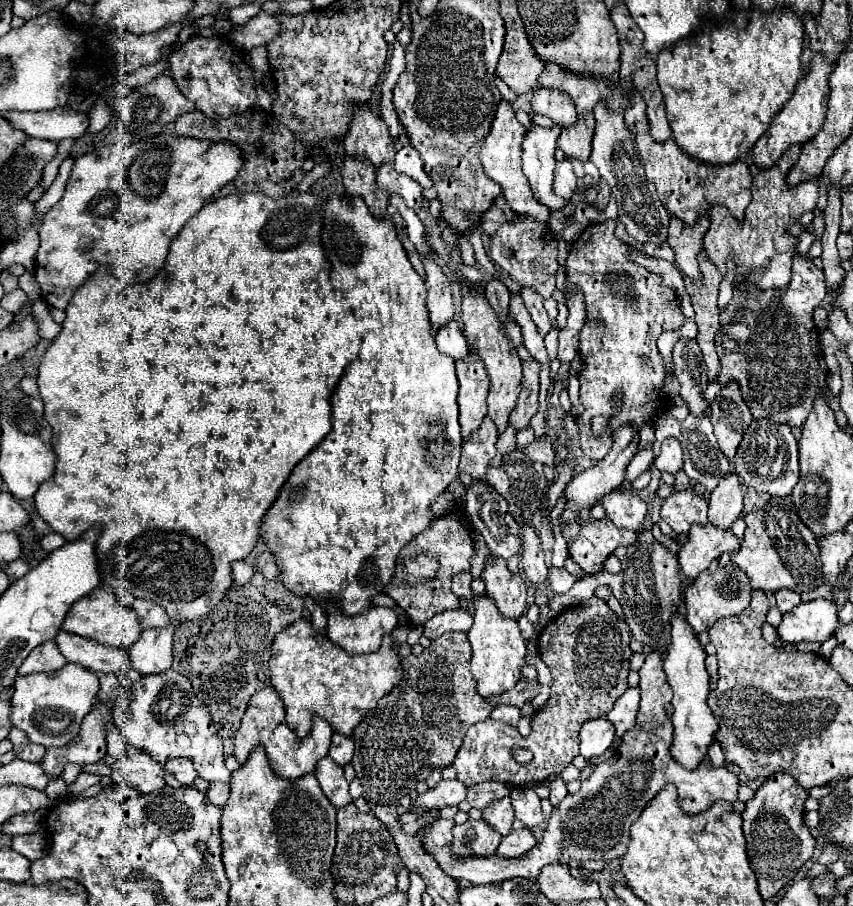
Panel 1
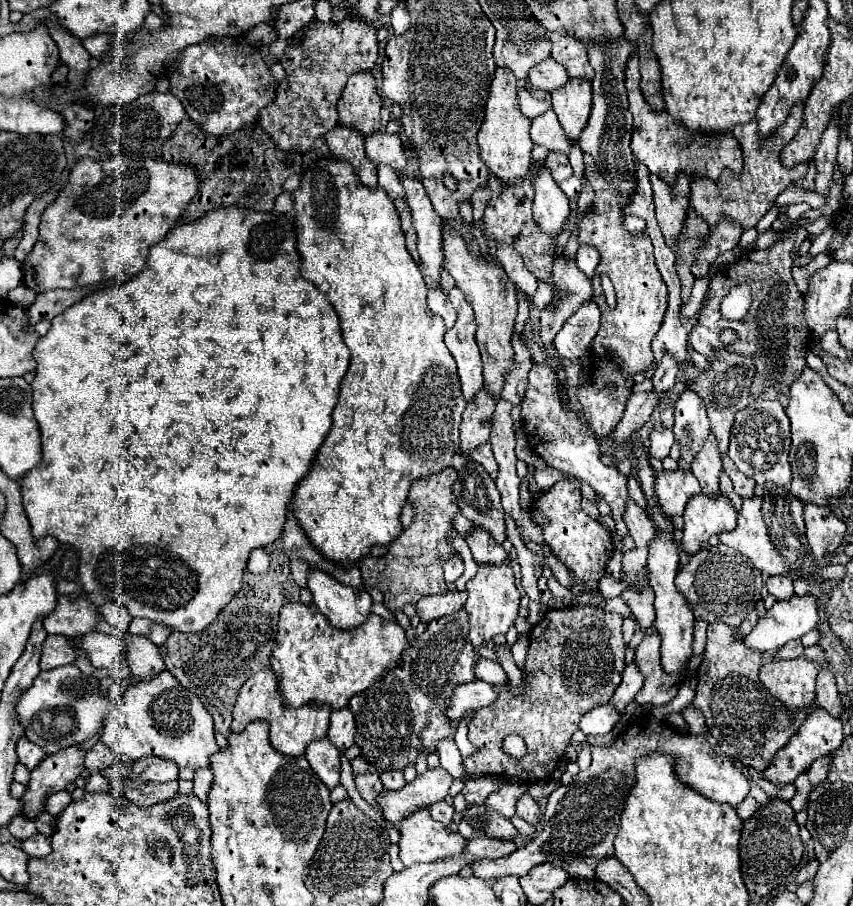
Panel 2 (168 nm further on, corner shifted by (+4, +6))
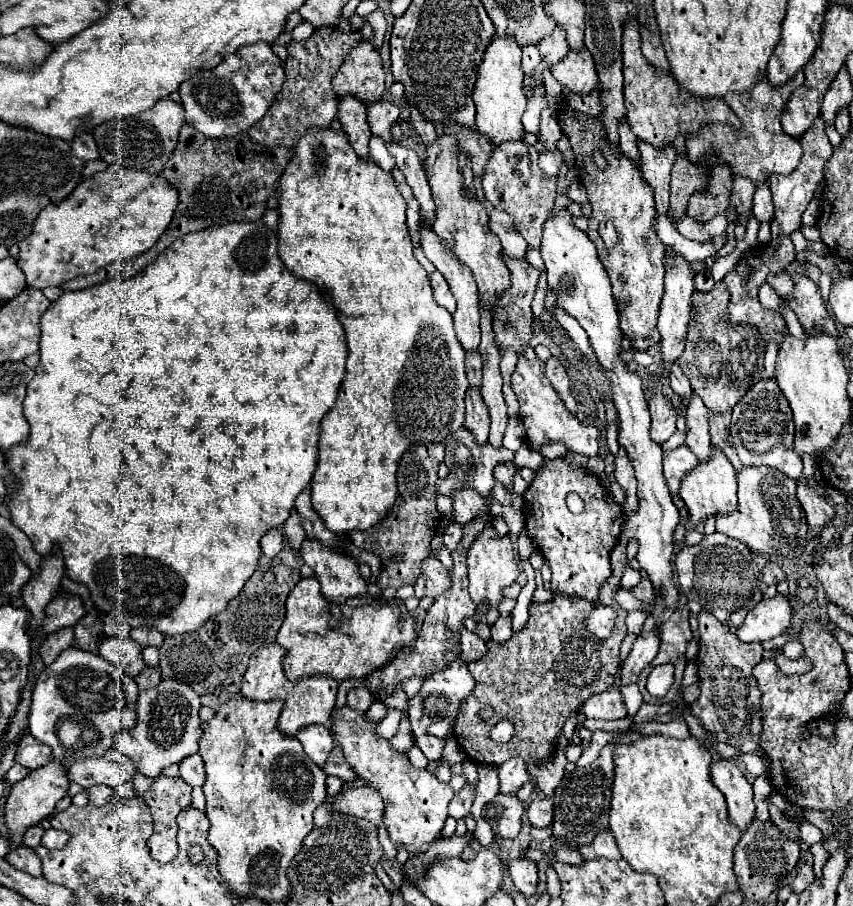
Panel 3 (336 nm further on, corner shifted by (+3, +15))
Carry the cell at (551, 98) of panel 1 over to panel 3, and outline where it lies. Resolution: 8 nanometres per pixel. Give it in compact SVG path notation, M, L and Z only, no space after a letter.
M557 26L549 36L545 36L545 40L541 40L537 44L537 48L541 52L543 62L549 64L549 66L555 66L569 52L569 46L567 46L567 40L565 40L565 30L561 26Z

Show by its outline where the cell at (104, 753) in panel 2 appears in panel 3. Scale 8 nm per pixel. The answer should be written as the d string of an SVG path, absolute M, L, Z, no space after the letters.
M111 748L101 758L75 762L67 770L67 778L83 786L85 790L95 784L107 784L111 788L117 788L119 784L127 782L133 774L135 774L135 764L123 752L117 752L117 748Z

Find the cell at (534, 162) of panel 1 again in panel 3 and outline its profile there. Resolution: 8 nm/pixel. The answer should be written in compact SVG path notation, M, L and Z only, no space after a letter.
M567 208L557 210L553 220L545 222L541 256L547 268L547 282L557 292L557 304L565 312L569 312L587 332L591 348L597 356L597 362L607 376L613 404L619 416L619 444L629 452L629 458L635 466L635 476L639 482L639 490L637 490L639 510L627 516L627 522L621 534L637 538L639 542L637 560L641 568L649 574L651 582L659 588L665 600L665 606L673 608L677 604L677 588L673 584L673 570L671 570L671 556L673 556L671 536L679 522L679 512L671 502L671 494L661 472L663 450L659 444L655 444L649 438L649 408L645 402L641 378L635 372L629 372L625 360L621 358L623 334L619 330L619 314L617 314L615 298L611 294L609 276L605 274L605 268L597 258L595 244L587 238L585 232L579 232L573 228L571 214L567 212Z

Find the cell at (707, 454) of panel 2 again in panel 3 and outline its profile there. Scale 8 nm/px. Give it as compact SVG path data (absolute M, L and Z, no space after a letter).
M693 394L687 404L687 446L699 460L707 460L711 452L711 436L707 422L707 406L703 400Z

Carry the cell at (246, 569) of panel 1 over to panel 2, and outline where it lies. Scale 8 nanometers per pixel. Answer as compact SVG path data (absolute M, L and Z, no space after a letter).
M254 549L254 551L250 553L246 571L248 571L248 573L266 573L268 565L270 565L270 555L268 555L268 551L266 551L266 549Z

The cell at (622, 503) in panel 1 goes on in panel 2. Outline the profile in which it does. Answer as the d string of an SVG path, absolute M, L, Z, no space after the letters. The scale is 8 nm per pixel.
M534 363L534 367L530 369L528 391L522 401L522 419L526 423L524 431L536 455L540 455L550 467L588 483L594 489L594 493L610 505L614 521L622 527L624 505L628 501L628 489L626 489L628 477L622 475L616 467L604 465L600 461L598 439L590 433L586 423L582 423L578 413L564 409L556 373L552 373L552 369L546 367L546 363Z

